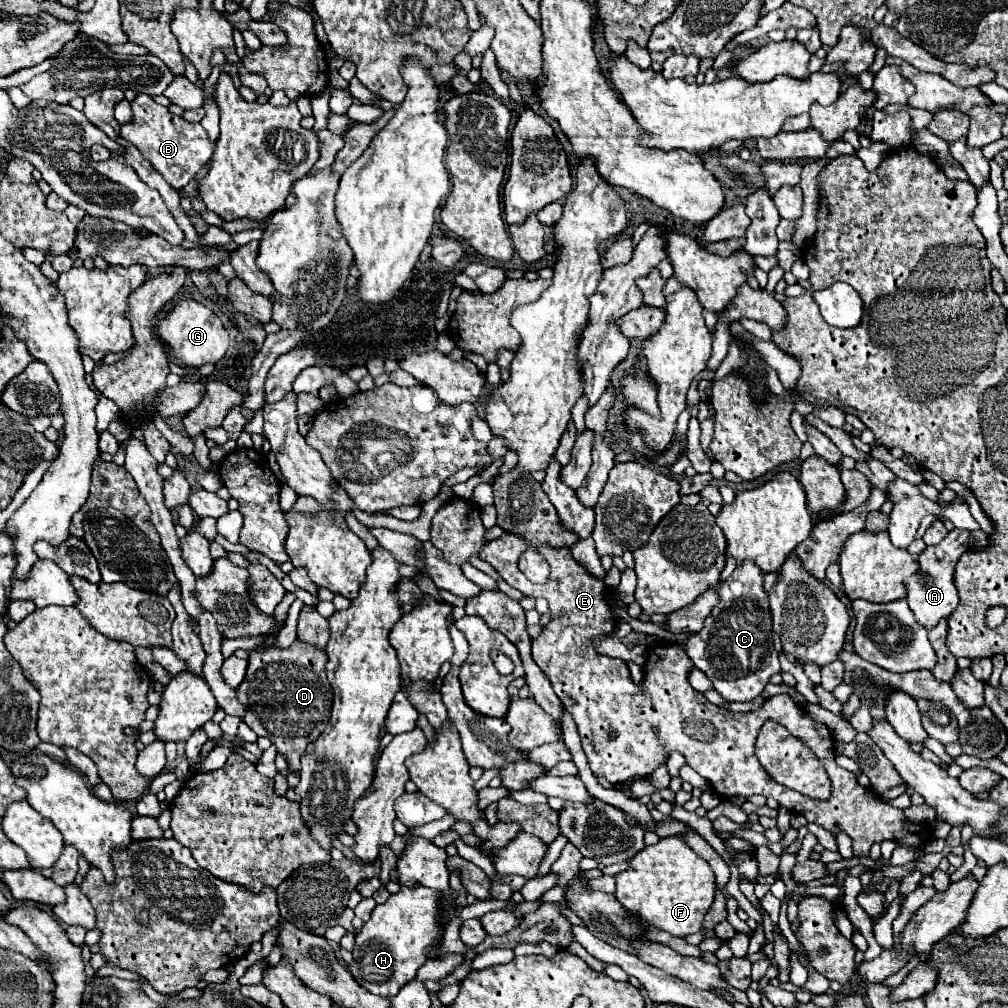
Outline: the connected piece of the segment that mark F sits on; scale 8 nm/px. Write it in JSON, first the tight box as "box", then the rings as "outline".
{"box":[615,836,715,938],"outline":[[[677,836],[663,838],[657,844],[643,848],[615,880],[615,896],[633,916],[679,938],[699,932],[703,918],[713,904],[715,874],[711,866]]]}

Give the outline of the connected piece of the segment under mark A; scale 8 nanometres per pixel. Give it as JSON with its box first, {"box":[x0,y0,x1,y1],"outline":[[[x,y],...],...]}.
{"box":[905,528,969,628],"outline":[[[955,528],[937,546],[927,546],[917,558],[919,566],[921,566],[921,574],[905,580],[909,608],[913,610],[917,622],[921,622],[927,628],[933,628],[941,618],[947,618],[955,610],[955,606],[959,604],[959,594],[957,594],[955,582],[953,582],[953,574],[955,574],[957,558],[960,558],[968,549],[969,537],[968,530]]]}

